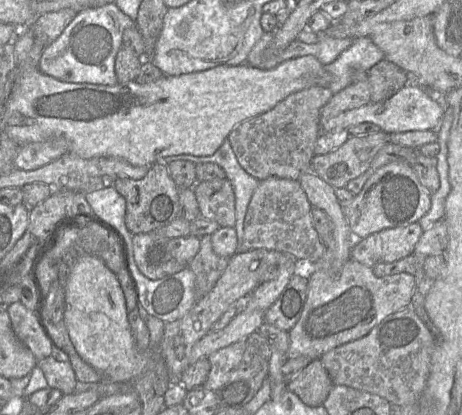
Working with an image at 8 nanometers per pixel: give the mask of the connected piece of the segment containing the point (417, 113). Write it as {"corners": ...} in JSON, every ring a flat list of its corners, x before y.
{"corners":[[406,84,390,98,368,103,359,108,351,109,330,119,321,115,321,133,336,132,364,122,376,124,380,130,391,134,415,130,429,130,439,127,445,112,445,105,437,95,431,95,423,86]]}

